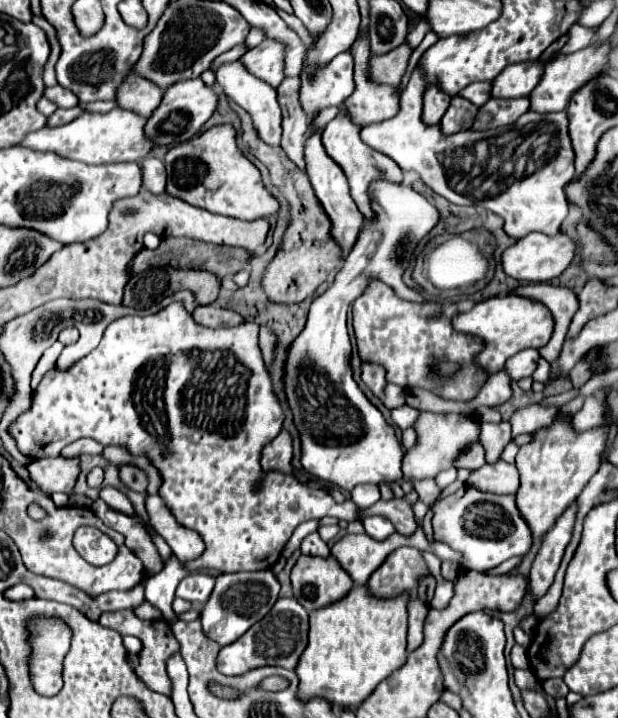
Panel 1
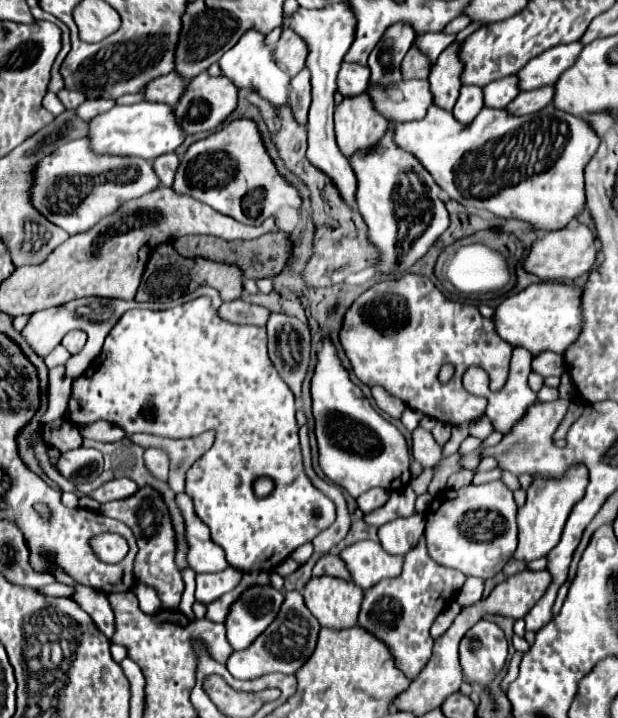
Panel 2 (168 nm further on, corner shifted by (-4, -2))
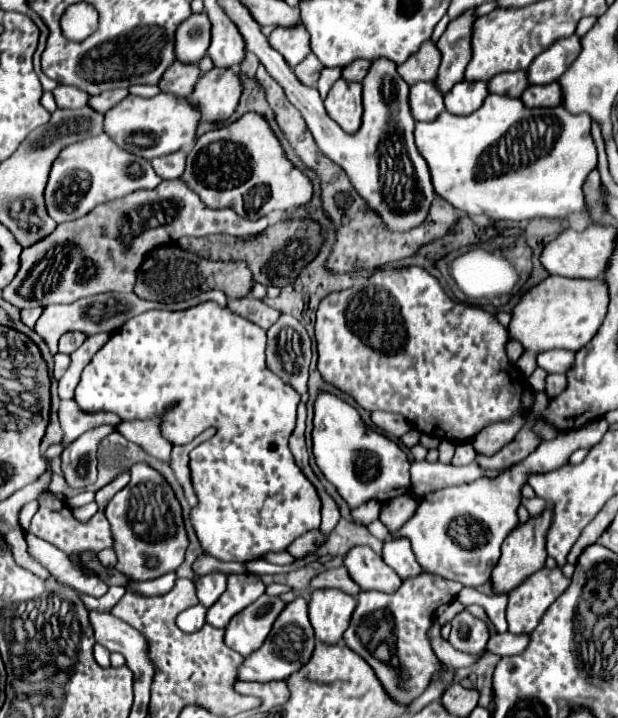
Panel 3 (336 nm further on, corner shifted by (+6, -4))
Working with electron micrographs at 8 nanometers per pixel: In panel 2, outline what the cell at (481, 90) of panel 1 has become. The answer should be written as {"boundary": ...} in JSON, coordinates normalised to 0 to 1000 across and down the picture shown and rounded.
{"boundary":[[[832,104],[806,110],[780,121],[783,130],[783,146],[796,152],[816,152],[841,127],[838,127],[838,113]]]}

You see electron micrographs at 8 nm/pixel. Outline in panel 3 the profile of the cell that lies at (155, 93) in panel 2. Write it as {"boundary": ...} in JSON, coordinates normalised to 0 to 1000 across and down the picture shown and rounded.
{"boundary":[[[282,85],[269,102],[259,110],[259,124],[269,130],[282,130],[291,135],[301,135],[314,127],[314,118],[327,107],[327,99],[320,91],[301,91],[294,85]]]}

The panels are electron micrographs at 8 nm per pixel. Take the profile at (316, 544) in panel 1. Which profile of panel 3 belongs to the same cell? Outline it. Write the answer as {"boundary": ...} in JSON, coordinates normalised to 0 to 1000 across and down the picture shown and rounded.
{"boundary":[[[544,790],[544,792],[528,792],[521,798],[515,798],[505,812],[502,812],[502,820],[550,820],[570,831],[576,831],[583,826],[583,818],[576,812],[570,812],[560,790]]]}

